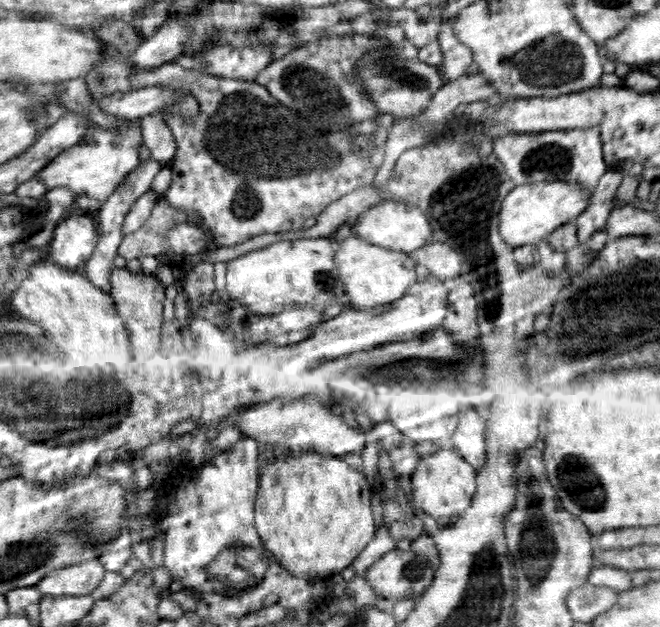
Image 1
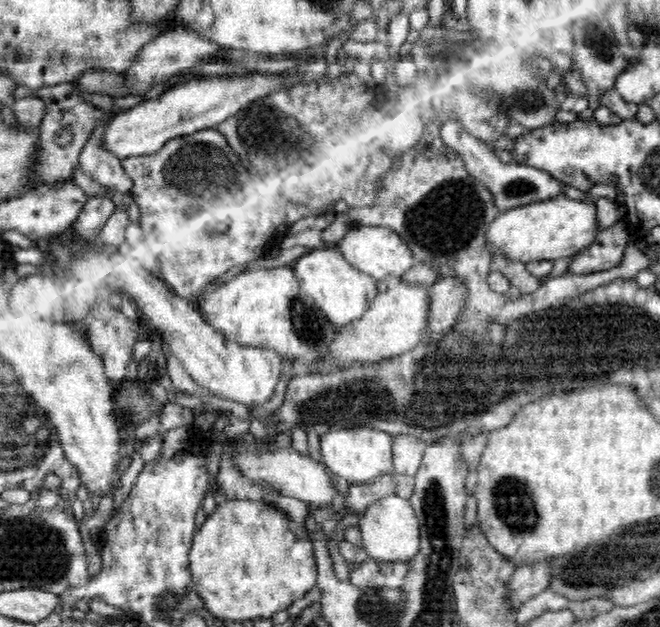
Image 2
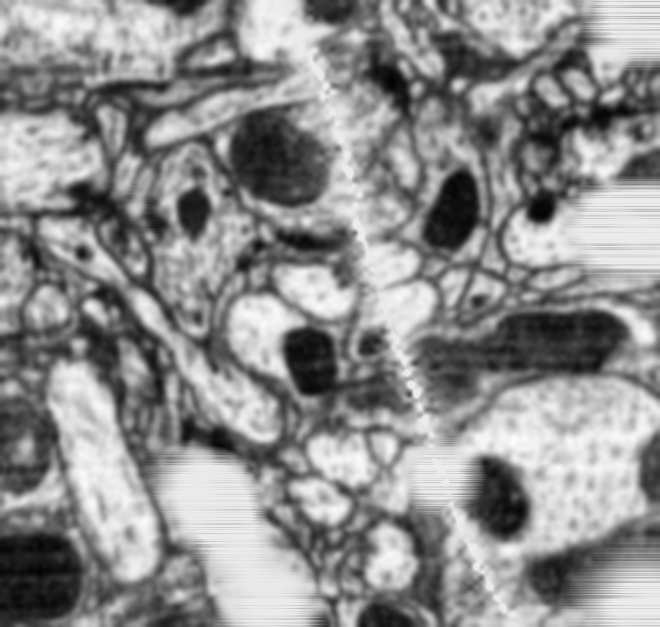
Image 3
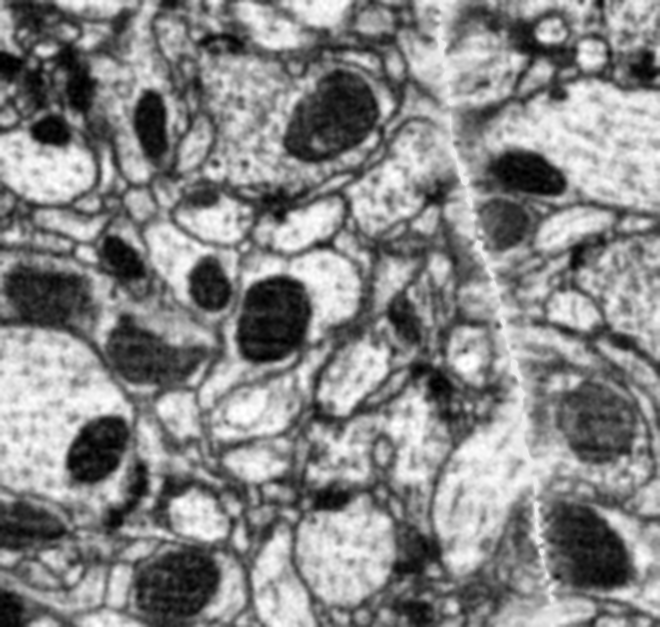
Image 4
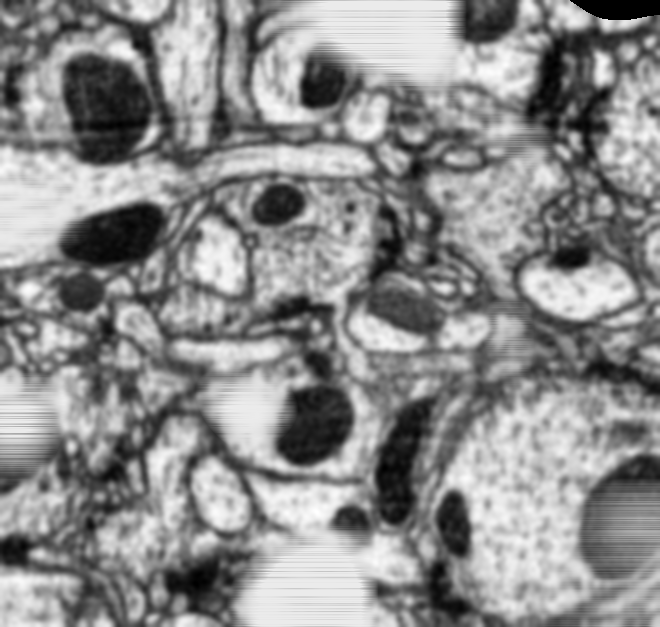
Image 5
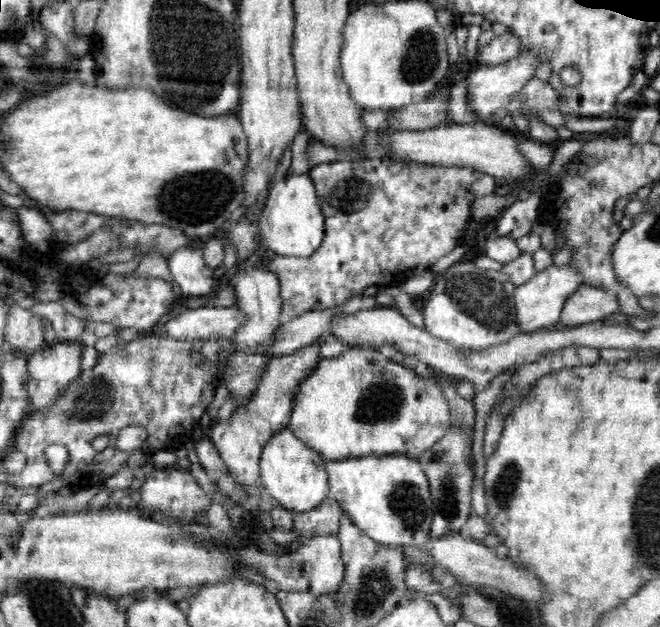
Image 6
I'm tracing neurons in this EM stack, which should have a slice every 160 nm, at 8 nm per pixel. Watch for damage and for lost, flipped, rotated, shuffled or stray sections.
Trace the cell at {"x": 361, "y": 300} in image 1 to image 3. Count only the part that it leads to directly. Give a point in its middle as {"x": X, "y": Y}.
{"x": 322, "y": 290}

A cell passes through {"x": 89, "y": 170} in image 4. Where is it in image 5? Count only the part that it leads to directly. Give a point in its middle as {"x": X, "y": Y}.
{"x": 574, "y": 287}

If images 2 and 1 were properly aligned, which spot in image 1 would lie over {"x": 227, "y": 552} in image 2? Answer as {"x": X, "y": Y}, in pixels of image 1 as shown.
{"x": 288, "y": 521}

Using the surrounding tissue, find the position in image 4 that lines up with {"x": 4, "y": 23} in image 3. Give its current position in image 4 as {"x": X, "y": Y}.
{"x": 641, "y": 3}

